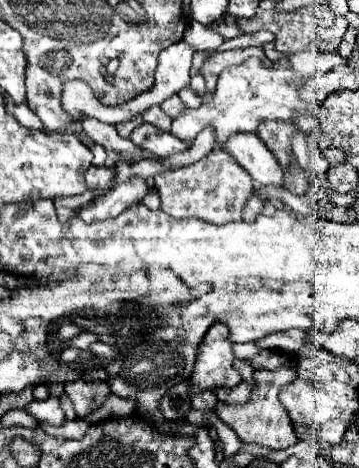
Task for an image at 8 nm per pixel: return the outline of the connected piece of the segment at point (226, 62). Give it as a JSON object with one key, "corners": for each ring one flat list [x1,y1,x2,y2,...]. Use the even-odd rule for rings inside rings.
{"corners":[[247,47,247,49,237,49,237,51,219,51,219,53,213,53,211,57,207,57,205,63,203,63,203,67,201,67,201,75,205,77,207,91,213,93,215,83,217,83,219,75,225,69,229,69,233,65,241,65,249,57,261,57,261,59,265,59,261,47]]}

